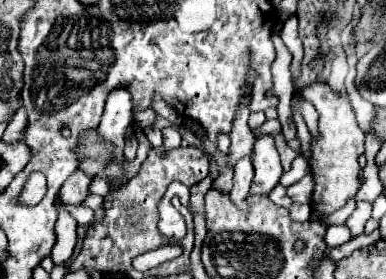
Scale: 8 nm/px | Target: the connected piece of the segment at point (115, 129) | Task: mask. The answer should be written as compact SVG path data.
M117 87L109 93L107 101L105 101L105 113L99 125L99 133L103 133L103 137L107 137L107 141L115 143L115 161L111 165L111 169L107 169L107 179L113 181L117 177L121 177L123 169L121 163L123 159L123 145L125 145L125 129L127 123L133 121L133 99L131 93L125 87Z

